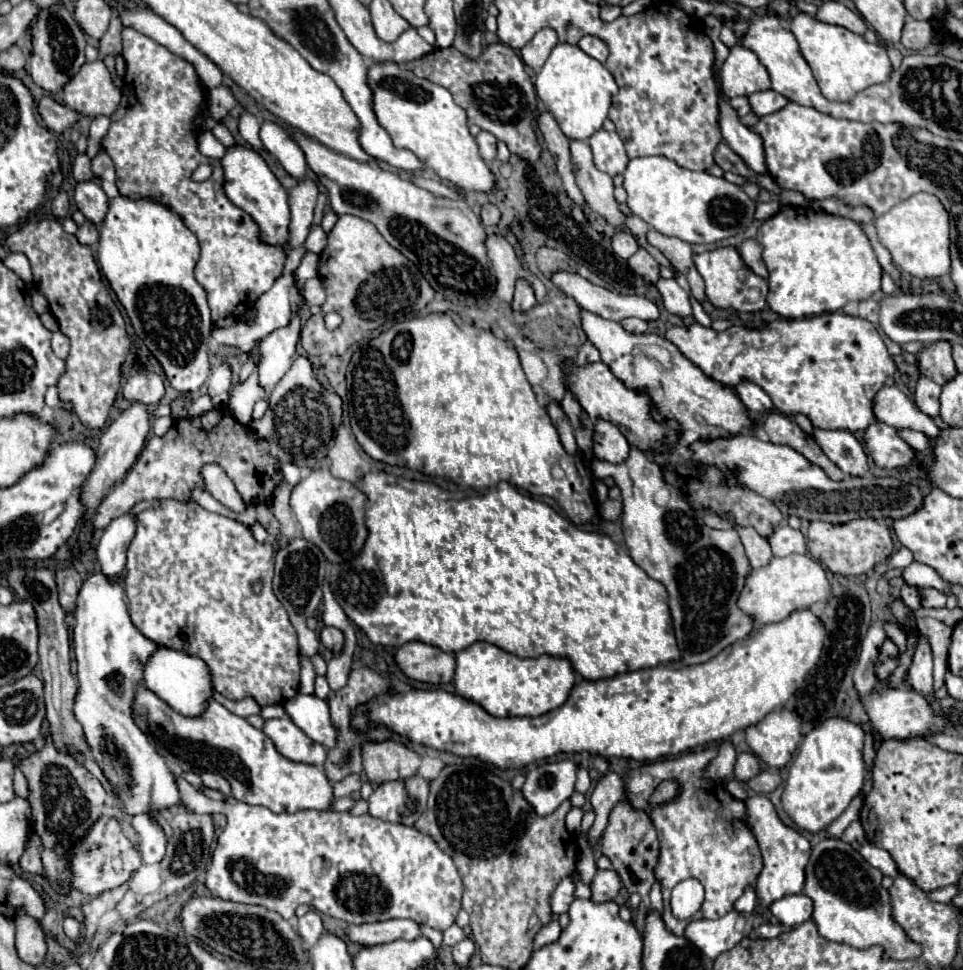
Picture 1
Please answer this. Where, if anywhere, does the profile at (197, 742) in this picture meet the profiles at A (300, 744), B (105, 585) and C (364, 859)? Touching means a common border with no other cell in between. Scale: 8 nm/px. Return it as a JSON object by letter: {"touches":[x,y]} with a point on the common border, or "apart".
{"A":{"touches":[284,755]},"B":{"touches":[145,734]},"C":{"touches":[274,811]}}

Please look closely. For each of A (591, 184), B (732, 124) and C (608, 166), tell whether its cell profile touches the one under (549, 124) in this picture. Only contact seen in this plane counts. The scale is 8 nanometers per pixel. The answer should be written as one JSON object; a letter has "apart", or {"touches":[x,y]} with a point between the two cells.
{"A":{"touches":[575,175]},"B":"apart","C":"apart"}

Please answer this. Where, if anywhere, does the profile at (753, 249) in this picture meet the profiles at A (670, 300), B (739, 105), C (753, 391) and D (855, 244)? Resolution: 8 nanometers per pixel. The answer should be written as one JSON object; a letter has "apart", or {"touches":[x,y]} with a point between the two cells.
{"A":"apart","B":"apart","C":"apart","D":{"touches":[762,257]}}

